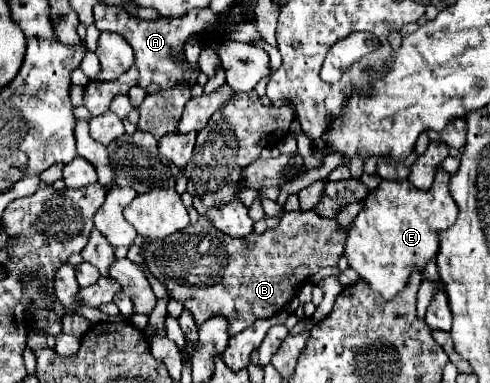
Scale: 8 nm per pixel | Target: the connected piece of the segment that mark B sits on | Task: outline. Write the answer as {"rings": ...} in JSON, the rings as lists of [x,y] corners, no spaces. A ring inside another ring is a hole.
{"rings":[[[313,210],[285,212],[281,222],[277,224],[277,228],[271,228],[271,230],[267,228],[263,234],[251,234],[247,238],[231,238],[231,236],[215,230],[215,226],[211,226],[211,222],[207,218],[199,216],[197,224],[189,224],[187,230],[179,230],[177,234],[167,236],[167,242],[143,242],[141,266],[147,268],[151,272],[151,276],[155,276],[159,282],[165,284],[167,292],[175,300],[179,300],[187,312],[191,312],[197,326],[201,326],[209,318],[223,316],[229,322],[229,336],[235,336],[241,330],[245,330],[247,326],[251,326],[255,320],[271,318],[271,316],[279,314],[297,296],[301,284],[305,284],[321,268],[337,266],[337,262],[343,254],[343,246],[345,246],[349,228],[351,228],[351,224],[341,228],[335,218],[323,218],[323,216],[315,214]],[[183,246],[199,246],[199,248],[189,250],[189,254],[185,254],[185,258],[183,258]]]}

